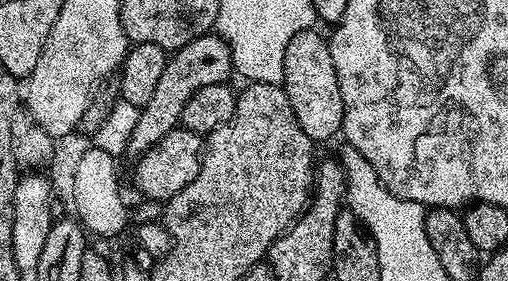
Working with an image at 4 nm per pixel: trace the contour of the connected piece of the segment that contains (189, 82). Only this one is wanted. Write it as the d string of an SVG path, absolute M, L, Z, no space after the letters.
M213 32L205 33L203 37L192 39L192 43L173 50L164 67L164 75L160 75L156 92L153 93L152 99L148 99L146 105L141 106L138 122L132 130L131 138L128 139L125 156L131 159L142 157L160 139L164 139L168 131L179 128L184 103L192 99L192 95L200 91L200 87L212 87L212 83L225 85L231 80L233 73L230 44Z

